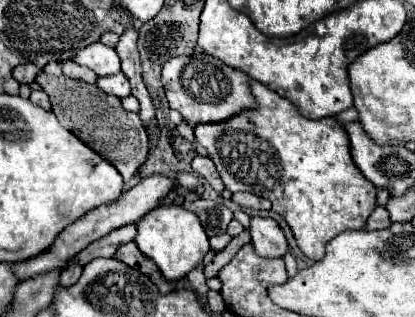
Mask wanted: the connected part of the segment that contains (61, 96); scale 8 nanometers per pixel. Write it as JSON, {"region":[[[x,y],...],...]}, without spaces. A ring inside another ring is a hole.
{"region":[[[42,72],[36,78],[36,82],[50,96],[52,112],[56,114],[60,124],[66,126],[66,130],[78,136],[94,152],[98,152],[104,160],[108,160],[122,174],[124,182],[130,182],[130,178],[138,172],[138,168],[144,164],[150,152],[150,142],[140,116],[126,112],[120,104],[120,98],[104,94],[100,92],[98,86],[86,84],[82,80],[74,80],[66,76],[56,78]]]}

